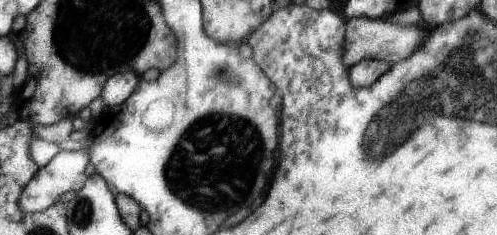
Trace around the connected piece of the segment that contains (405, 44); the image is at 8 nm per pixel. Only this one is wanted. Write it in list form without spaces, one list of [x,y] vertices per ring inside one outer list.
[[[349,18],[346,20],[344,62],[350,70],[353,64],[361,63],[364,59],[385,60],[391,65],[400,63],[401,60],[415,55],[428,43],[428,28],[422,22],[418,24],[395,24],[387,18]]]

